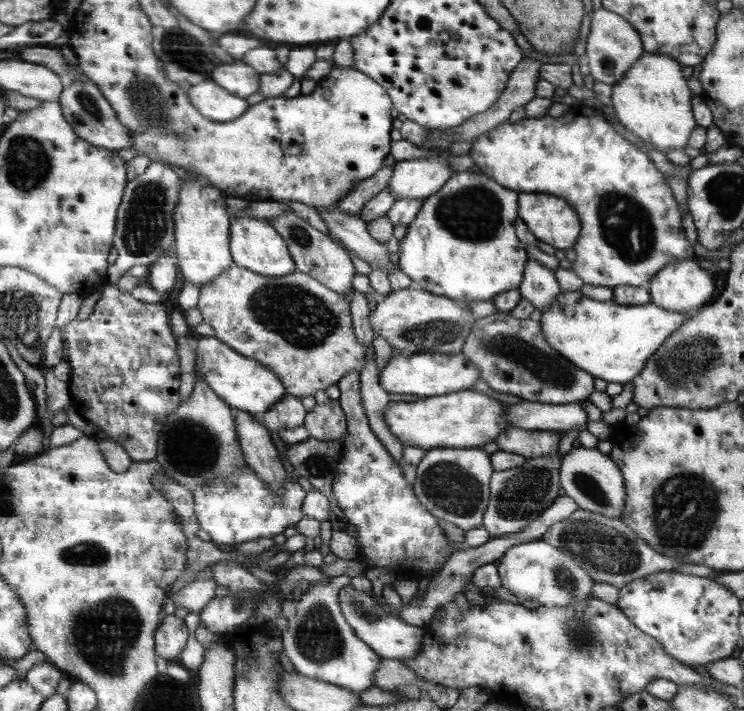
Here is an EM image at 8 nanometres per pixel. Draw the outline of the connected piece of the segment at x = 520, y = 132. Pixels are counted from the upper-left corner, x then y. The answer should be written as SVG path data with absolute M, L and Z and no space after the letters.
M574 106L556 118L552 118L550 115L539 117L525 116L520 121L514 123L506 119L488 132L477 136L471 143L472 147L469 150L469 156L472 157L472 161L476 163L476 166L480 168L480 171L482 171L485 176L491 177L498 184L504 185L514 192L544 193L560 197L567 201L569 205L572 205L578 213L579 219L582 221L582 231L578 242L574 246L577 259L573 262L571 270L586 284L592 284L592 286L607 286L612 289L622 285L628 285L649 290L651 280L654 279L664 267L675 262L675 260L697 258L693 246L690 246L690 242L686 240L686 234L684 234L684 228L682 228L682 214L680 214L680 210L678 210L675 196L672 196L670 185L666 184L666 180L664 180L664 175L656 169L654 164L650 164L648 154L640 152L640 149L636 148L632 142L620 136L620 134L614 130L613 125L606 119L606 116L599 112L599 110Z

